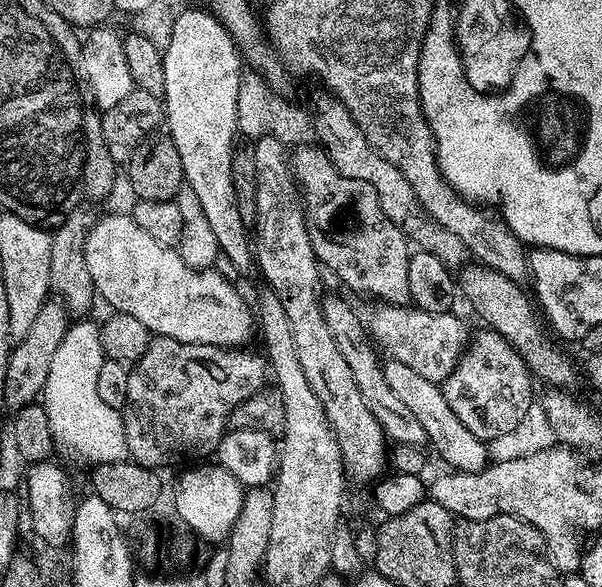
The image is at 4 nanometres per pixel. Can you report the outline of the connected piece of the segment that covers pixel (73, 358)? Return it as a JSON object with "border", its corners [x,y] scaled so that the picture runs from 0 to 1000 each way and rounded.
{"border":[[[126,545],[118,550],[103,572],[103,586],[96,586],[90,600],[90,613],[83,613],[83,641],[76,641],[76,654],[70,673],[70,690],[80,710],[81,736],[91,753],[91,765],[126,787],[148,787],[148,796],[183,790],[213,780],[213,758],[206,734],[206,709],[166,673],[166,635],[176,625],[173,595],[166,578],[164,554],[156,547]]]}

